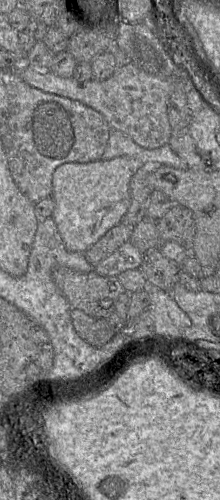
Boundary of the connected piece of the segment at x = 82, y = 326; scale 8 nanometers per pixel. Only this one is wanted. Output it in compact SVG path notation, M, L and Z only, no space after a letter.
M75 308L70 310L70 316L75 331L92 346L101 347L116 334L106 318L92 317Z

